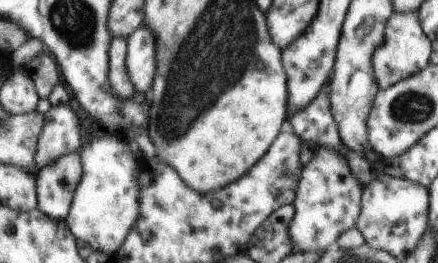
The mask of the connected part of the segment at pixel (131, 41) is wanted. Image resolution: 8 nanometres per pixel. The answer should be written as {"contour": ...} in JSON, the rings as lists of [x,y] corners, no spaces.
{"contour":[[[141,25],[128,37],[125,57],[128,77],[135,91],[149,95],[156,75],[156,42],[148,27]]]}

